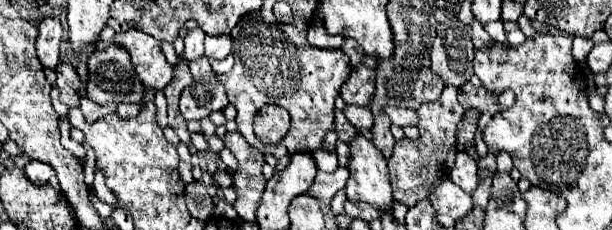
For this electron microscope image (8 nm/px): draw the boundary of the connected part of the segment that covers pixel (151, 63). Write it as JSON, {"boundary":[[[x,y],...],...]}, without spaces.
{"boundary":[[[129,29],[115,35],[115,41],[127,47],[137,75],[149,89],[159,91],[173,79],[173,67],[167,63],[161,43],[155,37]]]}

